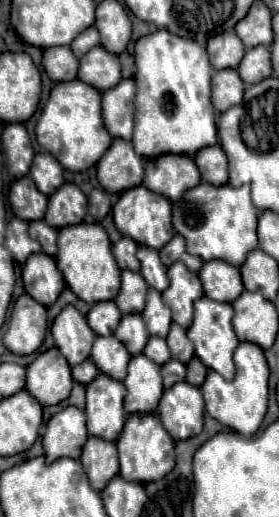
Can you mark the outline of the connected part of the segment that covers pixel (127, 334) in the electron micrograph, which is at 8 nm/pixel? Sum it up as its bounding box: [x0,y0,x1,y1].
[114,314,148,356]

